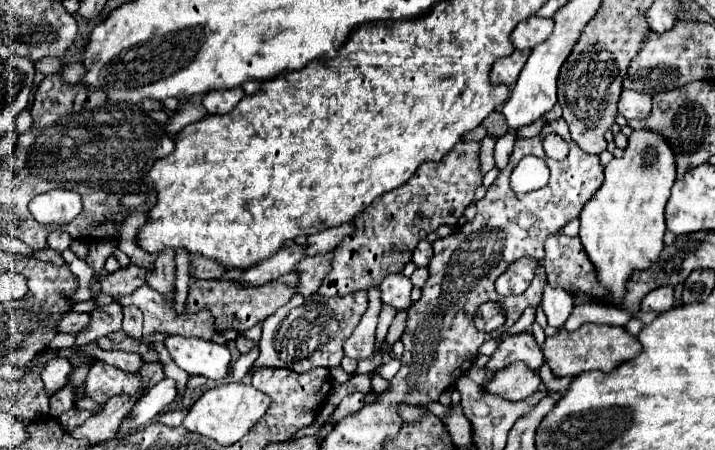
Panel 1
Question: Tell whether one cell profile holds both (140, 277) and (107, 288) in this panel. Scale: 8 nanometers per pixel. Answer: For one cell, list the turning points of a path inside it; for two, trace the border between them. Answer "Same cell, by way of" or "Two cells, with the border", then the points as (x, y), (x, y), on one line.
Same cell, by way of (121, 287)

